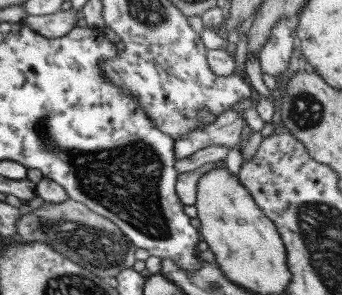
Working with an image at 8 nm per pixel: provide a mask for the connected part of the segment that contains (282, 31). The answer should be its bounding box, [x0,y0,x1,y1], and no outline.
[258,18,297,77]

